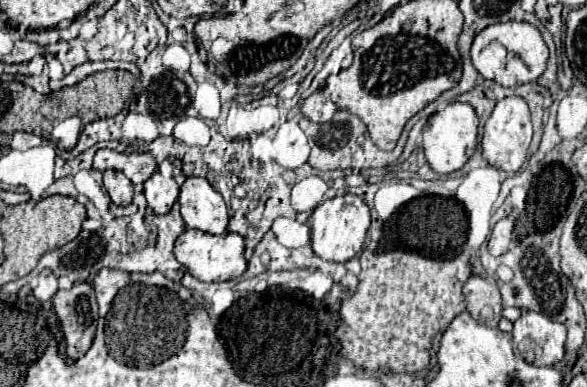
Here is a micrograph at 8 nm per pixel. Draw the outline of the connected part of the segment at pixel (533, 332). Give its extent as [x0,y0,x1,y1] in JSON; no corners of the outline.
[513,311,565,365]

